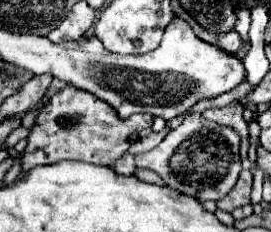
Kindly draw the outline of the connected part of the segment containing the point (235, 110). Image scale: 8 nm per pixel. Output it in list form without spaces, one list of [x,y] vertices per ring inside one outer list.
[[[231,102],[223,108],[209,108],[203,112],[203,116],[207,120],[213,120],[217,124],[235,128],[241,134],[241,158],[247,158],[247,150],[249,150],[249,126],[243,120],[243,104],[241,102]]]

